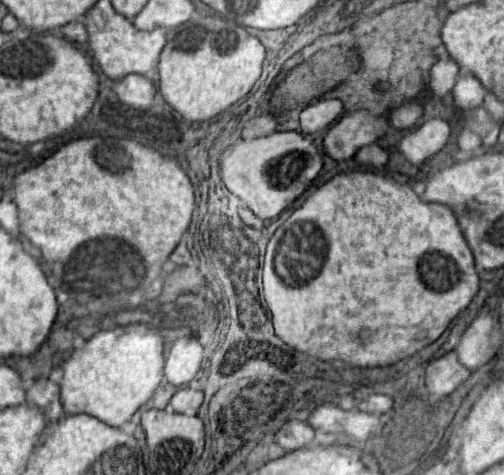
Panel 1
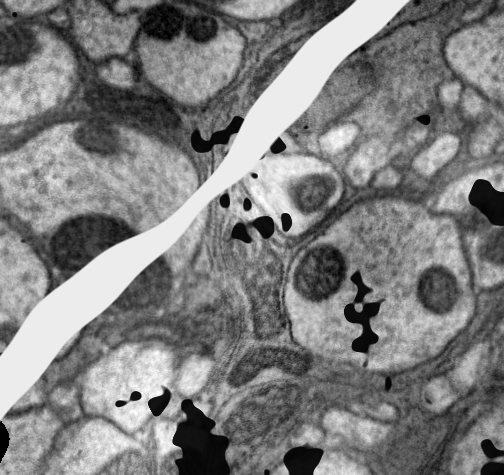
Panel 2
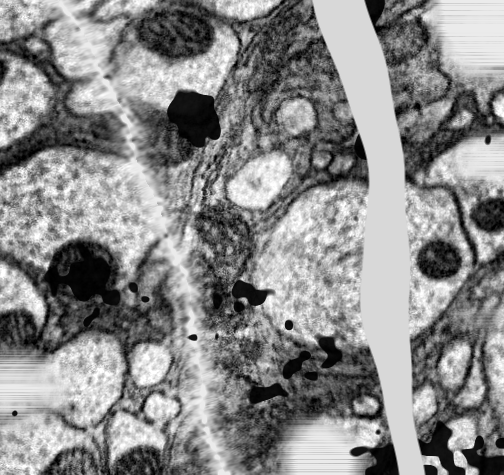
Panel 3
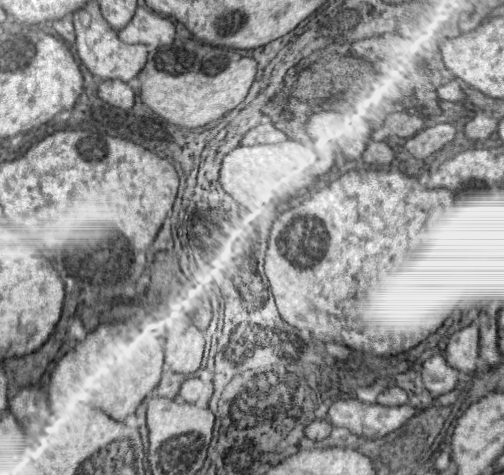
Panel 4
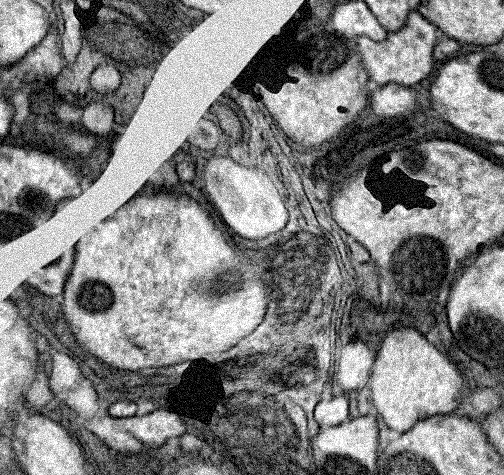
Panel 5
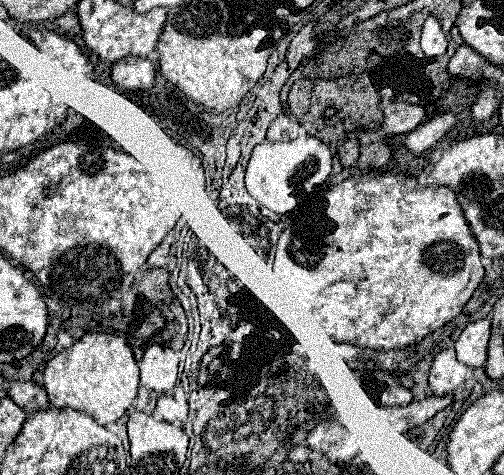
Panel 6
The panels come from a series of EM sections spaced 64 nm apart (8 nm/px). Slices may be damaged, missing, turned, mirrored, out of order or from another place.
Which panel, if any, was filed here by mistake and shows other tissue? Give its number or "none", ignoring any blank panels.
none

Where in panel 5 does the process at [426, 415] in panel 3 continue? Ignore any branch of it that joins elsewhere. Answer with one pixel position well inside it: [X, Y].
[81, 399]

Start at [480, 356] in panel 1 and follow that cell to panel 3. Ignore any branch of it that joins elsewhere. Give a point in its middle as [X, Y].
[454, 364]

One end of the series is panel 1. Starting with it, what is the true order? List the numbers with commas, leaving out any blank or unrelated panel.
1, 2, 4, 6, 5, 3

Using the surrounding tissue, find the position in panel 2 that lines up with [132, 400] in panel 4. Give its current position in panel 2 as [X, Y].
[139, 416]

